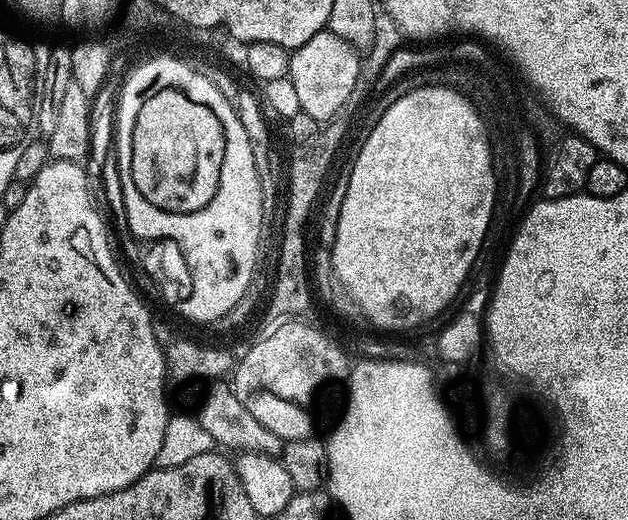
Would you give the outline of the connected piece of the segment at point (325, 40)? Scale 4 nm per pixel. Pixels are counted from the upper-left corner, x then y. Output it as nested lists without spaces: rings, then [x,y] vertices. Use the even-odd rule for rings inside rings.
[[[327,28],[319,30],[306,44],[291,51],[292,59],[288,69],[288,79],[298,91],[298,104],[303,117],[313,118],[318,124],[335,119],[343,106],[347,107],[359,78],[361,55],[355,46],[351,46],[342,36],[334,36]]]

